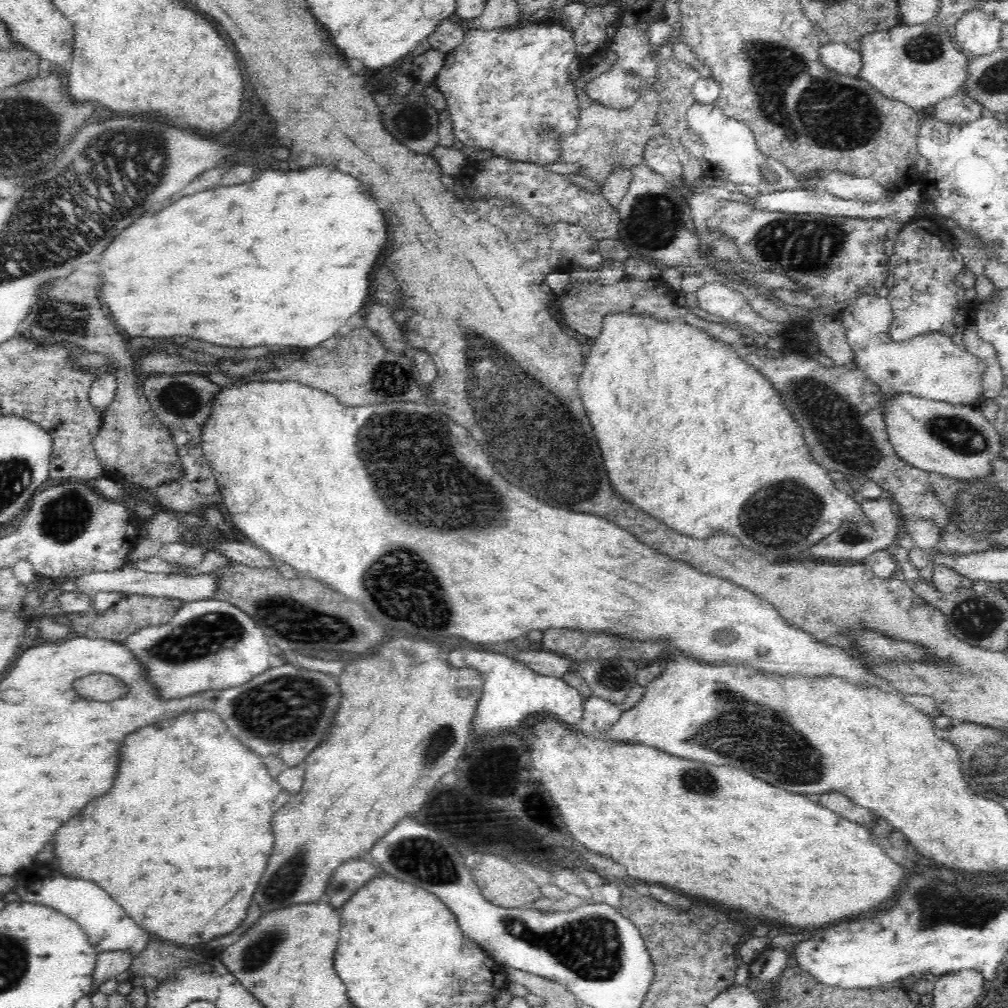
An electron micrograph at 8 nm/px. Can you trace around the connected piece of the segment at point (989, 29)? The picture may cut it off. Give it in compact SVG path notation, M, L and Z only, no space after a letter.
M972 9L956 21L952 34L960 50L973 58L1000 47L1002 24L996 15Z

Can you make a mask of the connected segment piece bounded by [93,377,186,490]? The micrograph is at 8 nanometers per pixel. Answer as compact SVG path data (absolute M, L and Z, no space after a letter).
M138 378L136 386L124 386L124 382L117 382L117 385L117 393L104 409L103 426L93 442L104 475L121 485L124 482L136 484L144 490L182 478L186 471L172 431L153 414L149 400L138 386Z

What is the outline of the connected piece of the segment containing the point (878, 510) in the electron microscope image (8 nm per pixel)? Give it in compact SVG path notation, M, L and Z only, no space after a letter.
M886 494L876 499L864 499L861 503L865 521L861 523L848 523L842 521L831 533L810 546L810 554L828 562L840 562L840 564L856 564L862 562L867 556L880 550L886 550L901 537L903 532L900 529L900 520L892 508L892 502Z

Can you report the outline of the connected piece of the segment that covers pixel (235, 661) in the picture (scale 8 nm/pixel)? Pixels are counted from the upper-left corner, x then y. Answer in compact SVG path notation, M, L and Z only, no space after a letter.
M217 598L184 603L168 623L158 626L145 626L130 634L124 642L125 648L138 660L144 669L146 682L152 684L160 700L176 700L206 692L206 690L226 690L250 682L254 676L260 676L270 669L269 639L264 631L248 614L240 611L228 602Z

